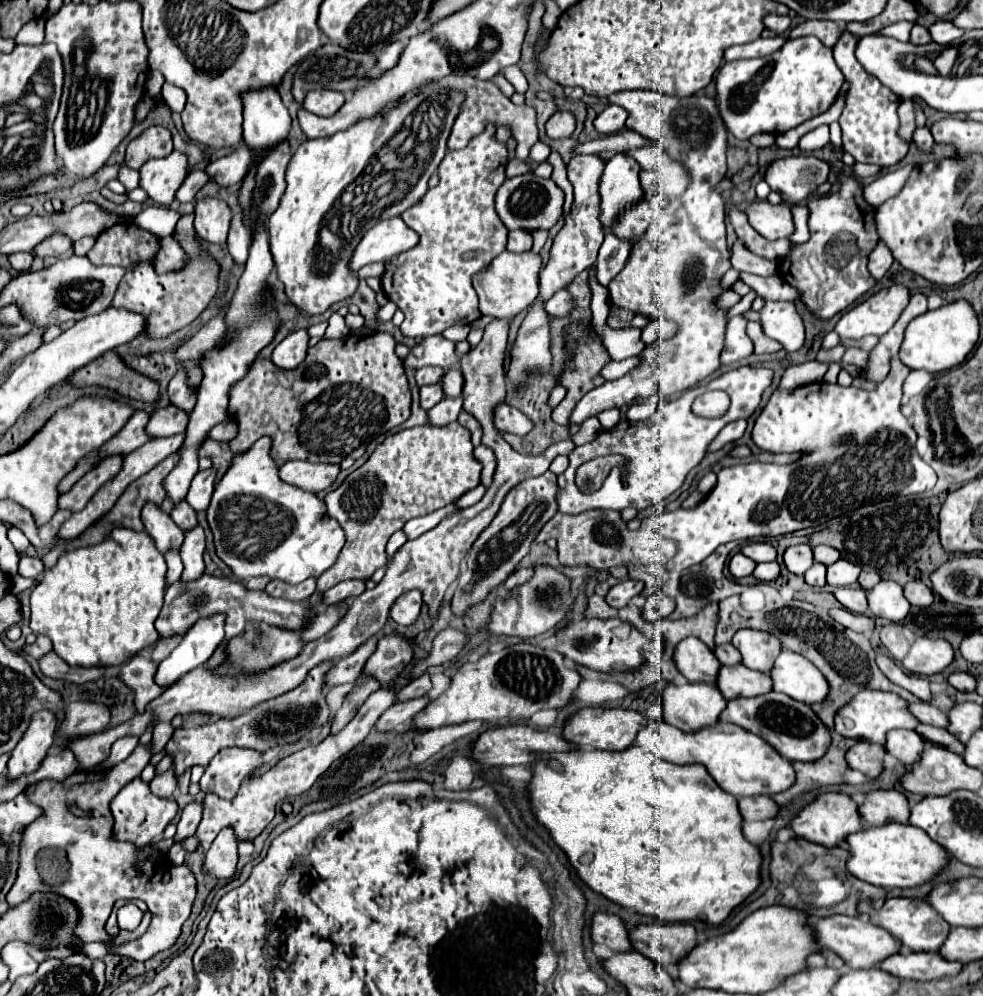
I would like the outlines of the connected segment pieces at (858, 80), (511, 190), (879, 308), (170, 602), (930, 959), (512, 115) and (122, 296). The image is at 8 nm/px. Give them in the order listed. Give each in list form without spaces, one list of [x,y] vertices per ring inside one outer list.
[[[843,32],[839,42],[833,46],[835,62],[843,72],[845,80],[849,82],[849,90],[845,94],[845,106],[839,116],[839,124],[843,130],[843,148],[855,158],[855,162],[889,168],[895,166],[899,160],[903,160],[905,154],[909,152],[909,142],[899,138],[897,106],[901,100],[897,94],[885,88],[875,76],[867,74],[863,66],[859,66],[859,60],[855,58],[855,46],[857,36],[849,32]]]
[[[533,172],[505,180],[497,190],[495,198],[495,210],[507,230],[527,230],[527,232],[551,230],[561,218],[561,206],[563,206],[561,188],[553,180],[539,178]]]
[[[891,286],[891,288],[883,288],[879,292],[875,292],[873,296],[869,296],[865,302],[853,306],[851,310],[847,310],[841,320],[835,324],[835,332],[839,334],[841,342],[839,346],[835,346],[833,350],[829,350],[829,362],[839,362],[845,354],[845,342],[847,340],[861,340],[863,336],[869,336],[869,334],[877,334],[877,336],[883,336],[887,334],[893,324],[897,322],[897,318],[901,316],[901,312],[905,310],[909,302],[909,290],[905,286]]]
[[[203,574],[203,578],[193,580],[189,584],[175,582],[173,586],[167,588],[165,604],[163,604],[161,614],[159,614],[157,622],[155,622],[155,628],[159,630],[161,636],[169,636],[169,634],[175,634],[175,632],[187,632],[195,624],[195,620],[199,620],[203,616],[209,616],[209,614],[215,614],[215,612],[225,612],[227,614],[227,622],[225,622],[225,632],[227,634],[225,634],[223,644],[219,644],[215,654],[207,660],[207,668],[215,668],[225,660],[225,644],[227,644],[227,640],[237,636],[237,634],[241,634],[245,630],[245,622],[247,620],[253,620],[253,622],[263,620],[263,622],[269,622],[269,624],[275,624],[275,626],[297,630],[305,622],[307,604],[287,602],[283,598],[271,598],[263,590],[247,590],[241,582]]]
[[[897,952],[887,956],[877,966],[897,978],[909,980],[935,980],[961,970],[959,962],[949,962],[937,952]]]
[[[449,76],[449,78],[441,78],[441,80],[435,80],[435,82],[429,82],[427,86],[421,86],[421,88],[415,88],[413,92],[407,92],[399,102],[407,102],[409,98],[413,96],[419,96],[423,92],[423,88],[437,88],[437,90],[459,90],[461,94],[465,94],[465,100],[463,100],[463,106],[461,106],[461,112],[451,128],[451,136],[447,140],[447,150],[463,150],[463,146],[467,146],[467,142],[481,134],[485,130],[487,124],[493,124],[495,128],[499,126],[507,126],[511,130],[511,136],[517,140],[517,158],[519,160],[527,160],[527,154],[531,150],[531,146],[537,142],[537,126],[535,126],[535,110],[527,104],[523,106],[515,106],[507,96],[503,96],[503,92],[491,82],[491,80],[477,80],[477,78],[455,78],[455,76]]]
[[[183,214],[177,222],[173,238],[179,242],[181,250],[185,252],[185,266],[177,272],[157,274],[155,272],[155,256],[159,252],[159,238],[133,222],[123,222],[105,230],[95,246],[87,252],[87,258],[95,266],[123,266],[127,272],[119,282],[115,298],[111,306],[125,308],[145,316],[145,336],[161,340],[169,334],[181,330],[183,326],[191,324],[211,302],[219,286],[219,264],[213,260],[207,248],[203,248],[199,236],[193,228],[193,214]]]

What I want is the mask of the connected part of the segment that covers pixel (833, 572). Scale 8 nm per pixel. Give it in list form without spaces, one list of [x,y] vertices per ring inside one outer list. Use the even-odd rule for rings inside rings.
[[[841,558],[835,564],[827,566],[827,584],[831,584],[831,586],[855,584],[857,578],[859,578],[859,572],[861,572],[859,566],[855,566],[855,564]]]

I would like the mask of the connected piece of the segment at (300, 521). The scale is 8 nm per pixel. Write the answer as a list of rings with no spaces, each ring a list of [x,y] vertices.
[[[259,438],[247,454],[233,454],[233,460],[215,484],[211,506],[207,508],[207,522],[215,536],[217,556],[231,568],[239,580],[253,576],[271,576],[273,580],[285,580],[289,584],[299,584],[307,578],[321,576],[329,566],[335,564],[343,544],[345,534],[341,526],[325,516],[325,504],[315,494],[295,488],[279,478],[279,464],[271,458],[271,438]]]

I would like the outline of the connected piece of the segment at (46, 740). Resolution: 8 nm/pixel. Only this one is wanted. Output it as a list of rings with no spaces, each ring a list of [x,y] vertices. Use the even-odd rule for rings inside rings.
[[[47,710],[37,712],[35,718],[31,718],[31,726],[11,752],[5,778],[17,780],[21,776],[37,772],[43,758],[47,756],[49,746],[55,742],[55,730],[57,730],[55,714]]]

